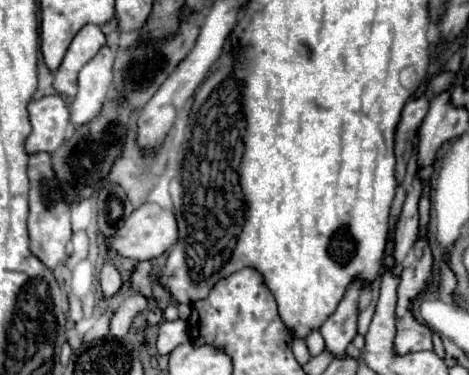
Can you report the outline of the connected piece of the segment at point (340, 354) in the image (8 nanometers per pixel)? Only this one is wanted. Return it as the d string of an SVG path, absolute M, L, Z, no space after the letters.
M352 283L340 301L338 309L334 315L326 319L326 323L320 327L320 333L326 343L326 351L332 353L334 359L344 359L346 357L346 347L348 343L356 337L356 321L358 321L358 301L362 295L360 283Z

